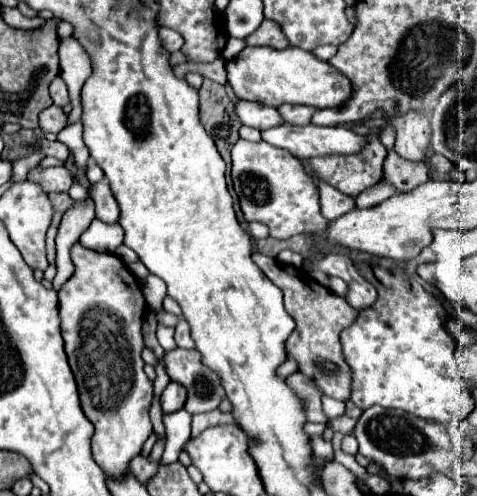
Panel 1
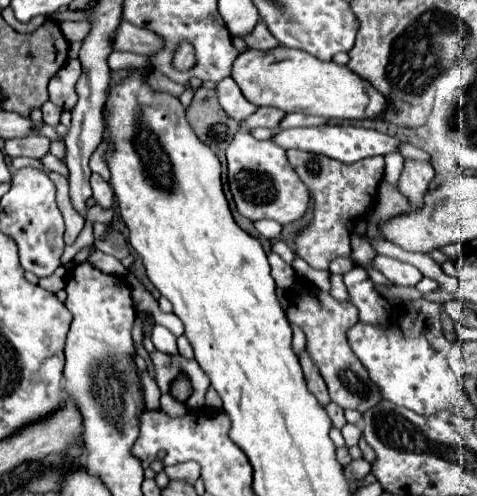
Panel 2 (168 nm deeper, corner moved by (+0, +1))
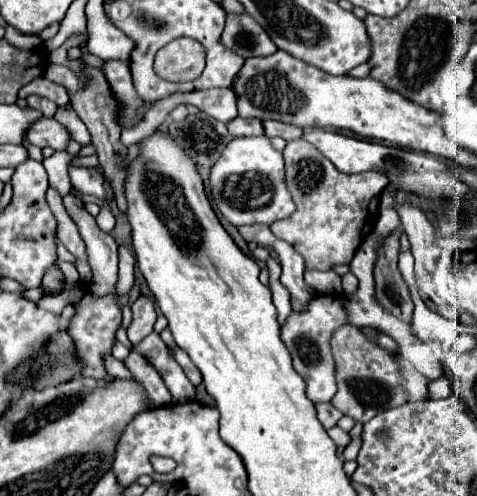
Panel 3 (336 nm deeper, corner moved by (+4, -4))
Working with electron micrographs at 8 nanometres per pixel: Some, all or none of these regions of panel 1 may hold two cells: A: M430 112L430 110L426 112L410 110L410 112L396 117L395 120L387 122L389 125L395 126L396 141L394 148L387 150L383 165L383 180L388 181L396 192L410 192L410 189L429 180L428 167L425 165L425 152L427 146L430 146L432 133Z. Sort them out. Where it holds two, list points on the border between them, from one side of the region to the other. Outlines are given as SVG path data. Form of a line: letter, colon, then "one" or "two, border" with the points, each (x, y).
A: two, border (394, 148), (405, 159), (424, 161)

